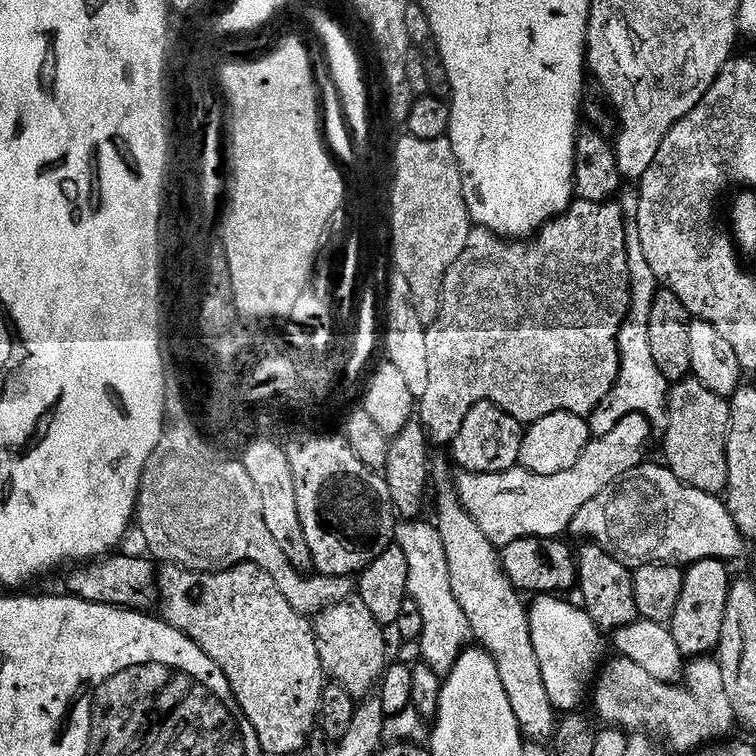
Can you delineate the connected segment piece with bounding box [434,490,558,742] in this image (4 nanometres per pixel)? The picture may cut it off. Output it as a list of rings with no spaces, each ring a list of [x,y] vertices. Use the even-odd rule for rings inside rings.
[[[455,490],[444,492],[437,498],[434,525],[446,548],[454,596],[470,622],[479,647],[489,652],[498,666],[498,676],[502,678],[506,698],[510,698],[514,718],[518,718],[520,733],[528,742],[551,741],[556,735],[558,713],[550,702],[546,682],[542,682],[538,654],[534,654],[534,638],[525,597],[505,574],[497,545],[492,544],[486,534],[482,534],[482,526],[478,526],[475,518],[464,508],[460,493]]]

